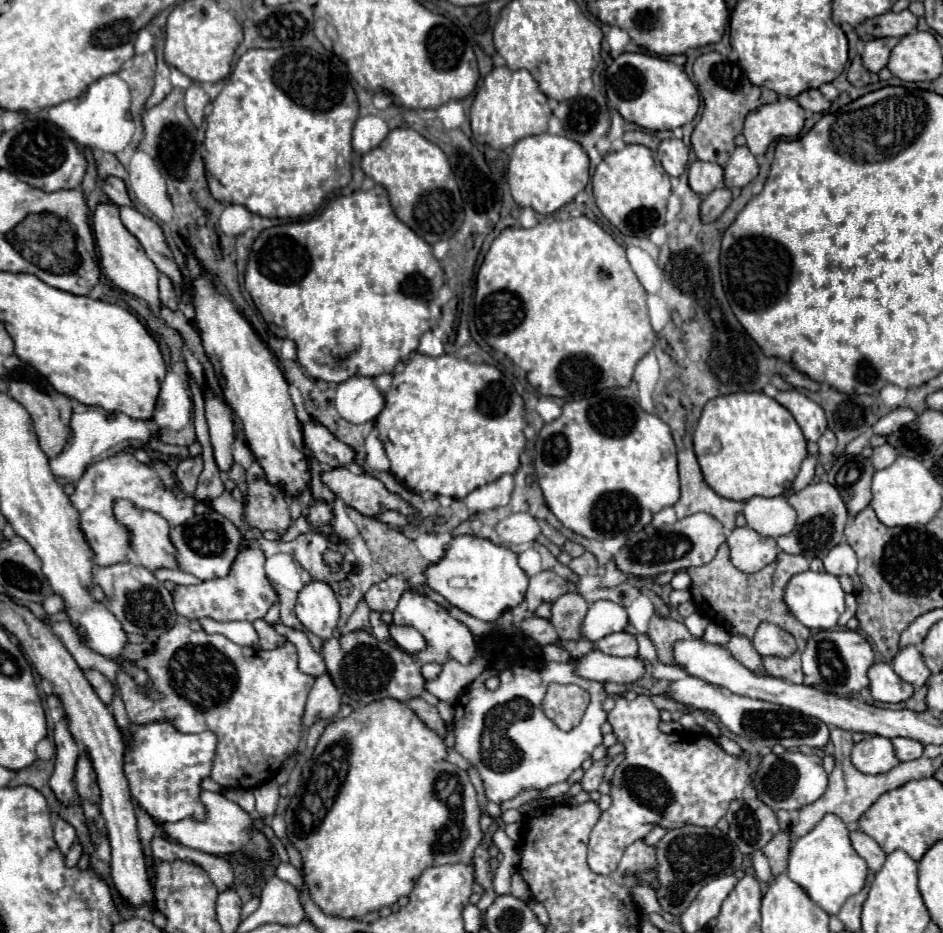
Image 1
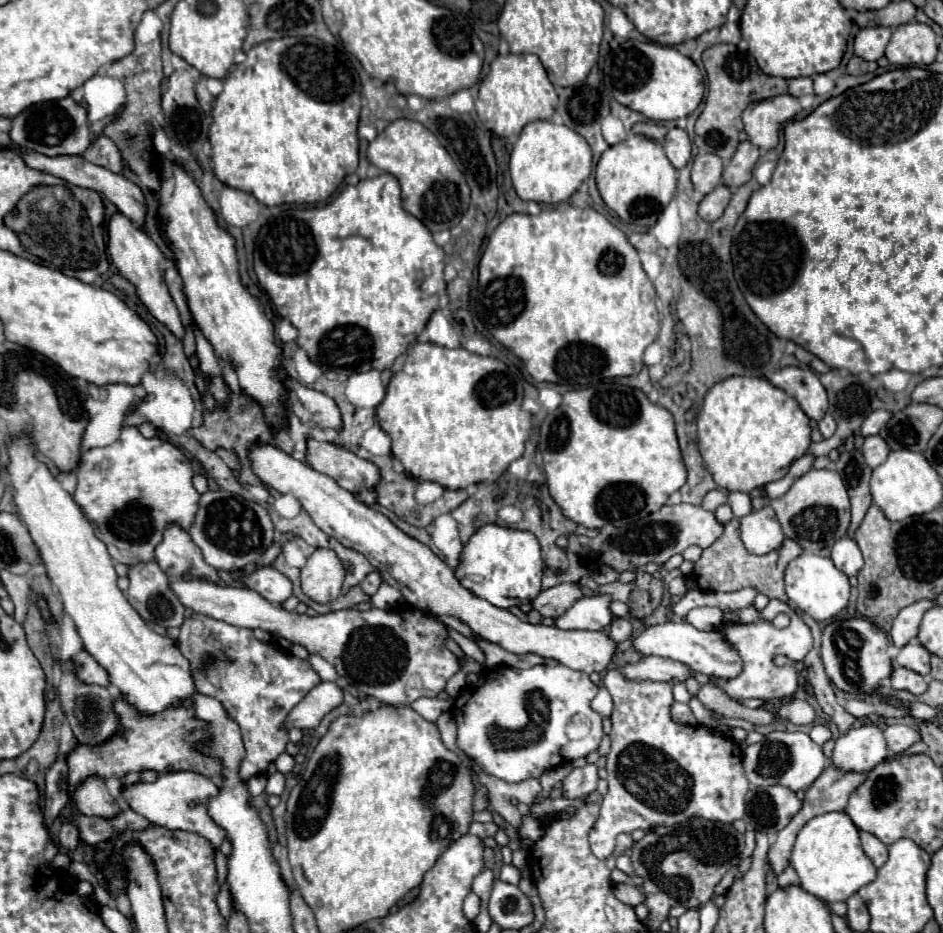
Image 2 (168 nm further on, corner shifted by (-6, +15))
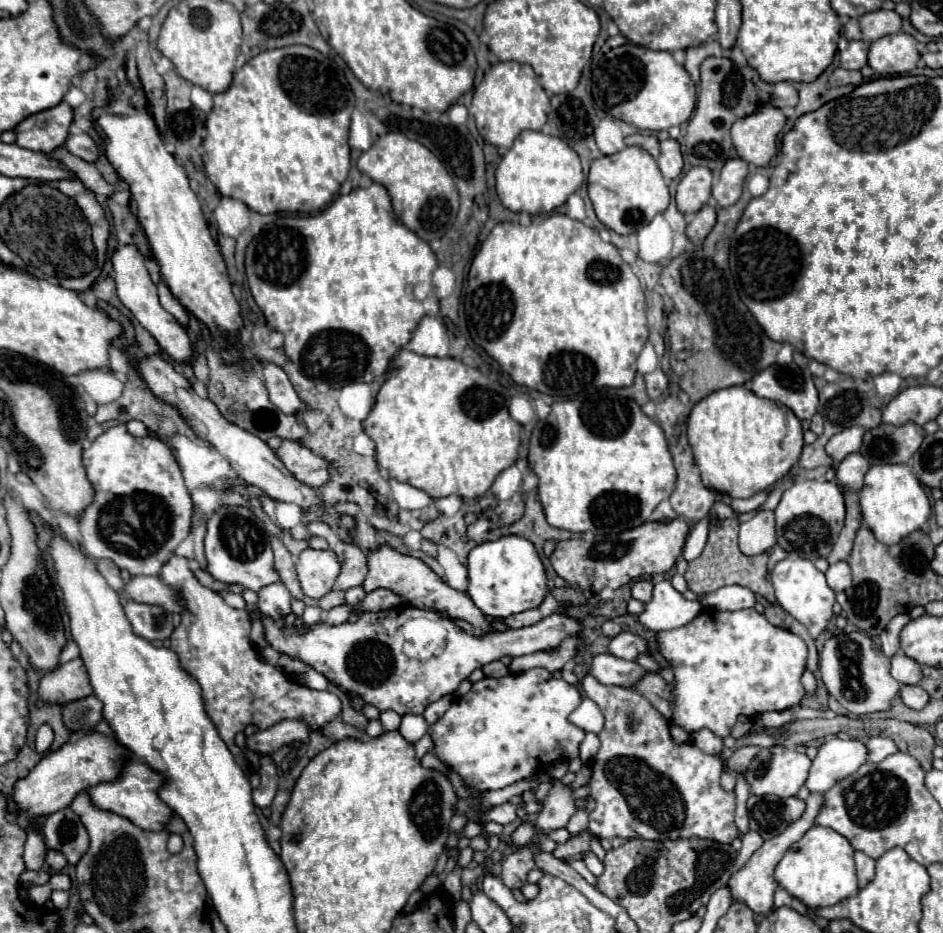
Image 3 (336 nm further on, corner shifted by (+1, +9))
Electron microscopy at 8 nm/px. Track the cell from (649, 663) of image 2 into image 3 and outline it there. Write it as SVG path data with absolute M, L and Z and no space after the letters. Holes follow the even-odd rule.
M601 653L601 655L593 655L593 659L591 659L591 671L589 673L597 681L601 681L603 685L631 687L647 671L637 661L623 661L623 659L615 659L609 653Z

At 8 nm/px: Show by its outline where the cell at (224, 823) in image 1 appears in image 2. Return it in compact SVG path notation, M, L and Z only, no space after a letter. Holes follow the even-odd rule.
M178 771L178 773L160 775L154 783L134 783L126 791L122 791L122 797L136 813L146 817L152 825L198 833L200 837L206 837L218 849L226 837L226 831L214 823L214 819L210 817L206 809L206 801L210 801L210 797L216 797L218 789L220 787L212 779L200 773Z

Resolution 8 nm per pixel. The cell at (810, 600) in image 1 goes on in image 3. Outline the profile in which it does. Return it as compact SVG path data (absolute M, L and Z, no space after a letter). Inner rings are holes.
M783 559L779 561L773 571L769 573L769 579L775 589L777 603L799 623L807 627L813 639L817 639L825 627L829 625L829 619L833 617L833 603L835 603L835 593L829 589L825 575L809 561L809 559Z

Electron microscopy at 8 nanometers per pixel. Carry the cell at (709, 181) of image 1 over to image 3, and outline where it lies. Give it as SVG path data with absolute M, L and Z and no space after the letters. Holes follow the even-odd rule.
M693 167L677 185L677 209L685 213L697 213L711 203L713 173L707 167Z

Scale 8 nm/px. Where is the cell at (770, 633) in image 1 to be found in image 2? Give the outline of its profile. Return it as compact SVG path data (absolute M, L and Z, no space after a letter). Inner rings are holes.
M770 599L770 603L760 611L760 621L758 623L730 623L720 627L724 637L738 649L742 661L744 661L744 671L736 679L716 679L716 685L728 693L728 697L742 701L750 697L758 699L790 699L796 689L798 689L798 675L790 667L776 667L772 663L774 655L786 655L792 661L802 661L806 653L812 649L812 635L808 625L796 615L794 609L790 609L786 603L778 599ZM778 613L786 613L790 617L790 627L786 629L776 629L772 625L772 619Z

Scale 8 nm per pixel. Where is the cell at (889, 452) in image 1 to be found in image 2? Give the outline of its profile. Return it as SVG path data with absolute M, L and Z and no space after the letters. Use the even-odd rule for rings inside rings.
M874 435L874 437L866 437L866 441L862 445L862 453L864 453L866 463L874 469L882 461L886 461L886 457L890 453L890 447L886 445L886 441L882 441L880 435Z

